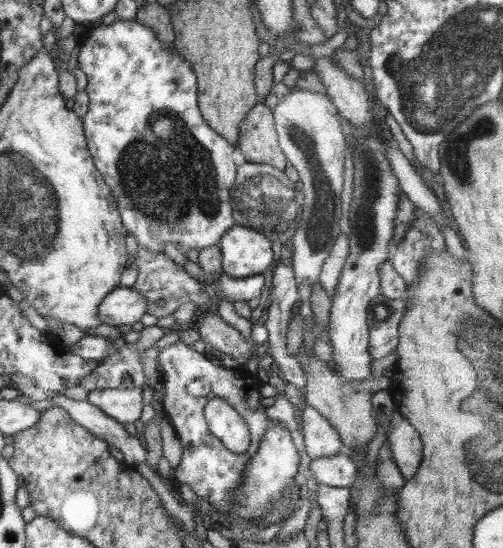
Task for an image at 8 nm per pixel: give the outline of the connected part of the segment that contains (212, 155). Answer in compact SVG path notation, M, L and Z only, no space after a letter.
M135 19L126 21L116 20L112 25L100 25L96 27L88 36L81 35L78 40L77 65L84 71L87 77L87 94L89 97L89 110L83 117L85 135L88 137L89 151L97 162L98 171L105 175L105 182L112 188L113 195L120 203L122 220L128 233L136 239L138 246L154 252L164 253L166 242L176 243L184 247L184 250L203 250L212 245L218 245L224 238L224 231L229 232L234 225L233 202L231 191L236 175L236 165L232 163L232 153L234 147L230 145L225 136L221 136L202 115L200 102L197 99L197 74L193 70L193 64L186 61L175 48L167 48L158 39L157 32L145 24L137 23Z

